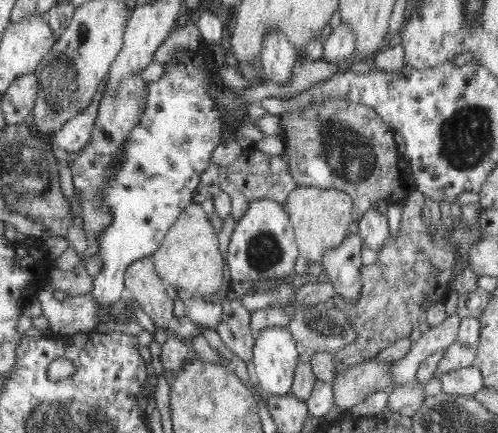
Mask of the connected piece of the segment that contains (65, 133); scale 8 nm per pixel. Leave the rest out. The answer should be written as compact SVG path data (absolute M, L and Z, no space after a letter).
M97 100L89 104L87 112L80 112L77 118L69 118L54 135L56 146L60 146L65 152L79 152L92 137L95 114L97 114Z

